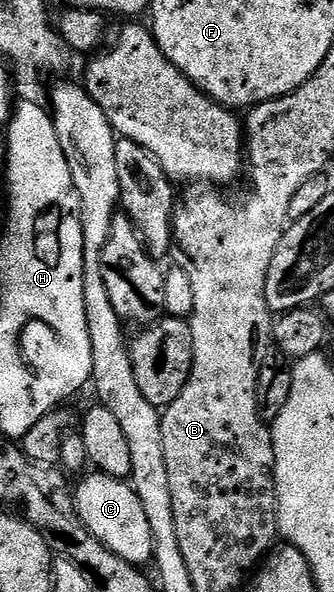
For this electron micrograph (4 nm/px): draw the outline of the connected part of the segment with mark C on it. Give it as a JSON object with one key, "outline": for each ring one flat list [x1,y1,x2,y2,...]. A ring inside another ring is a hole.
{"outline":[[85,474,85,479,74,487,76,508,78,517,82,517,82,525,86,525,86,529,118,557,137,565,151,564,150,521,146,521,146,509,142,509,142,501,138,501,138,493,134,493,131,482,109,475,91,474]]}

